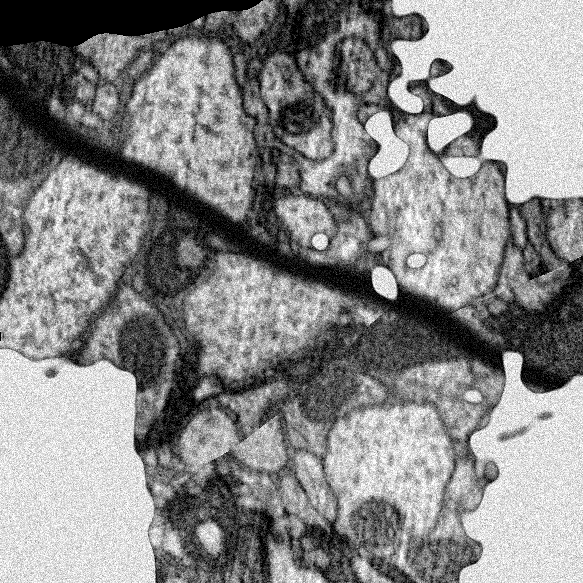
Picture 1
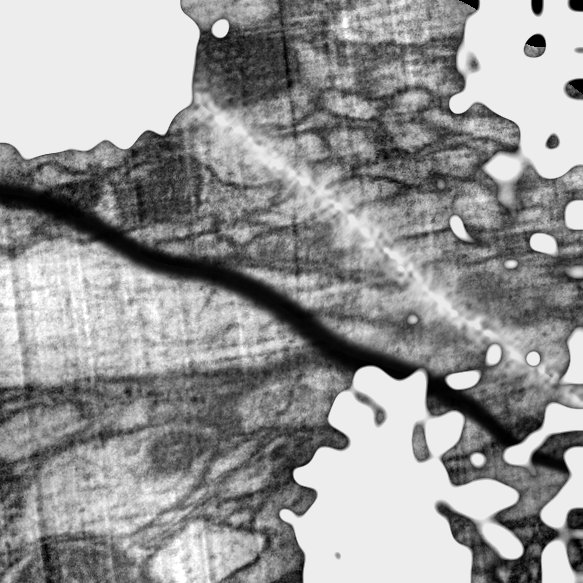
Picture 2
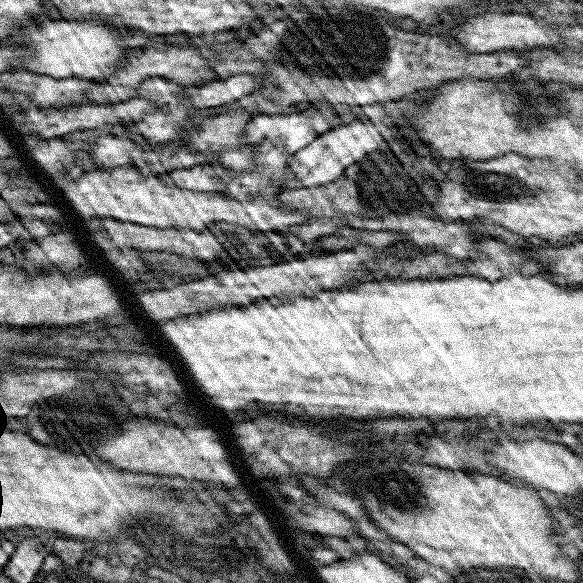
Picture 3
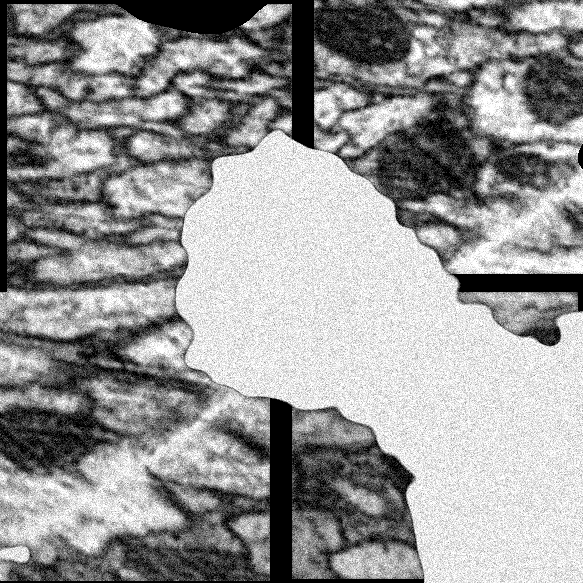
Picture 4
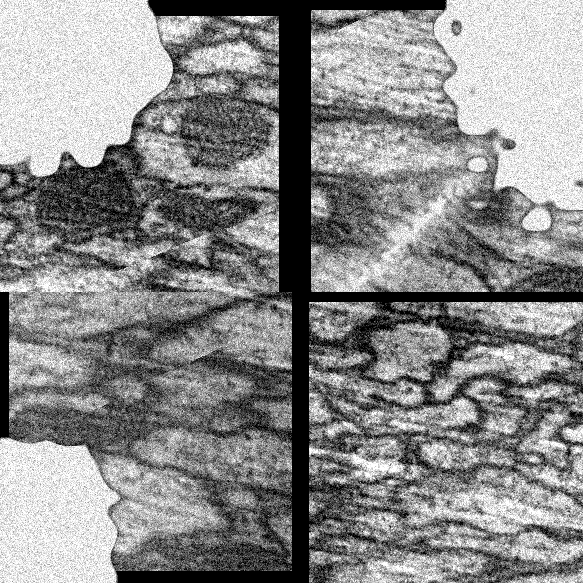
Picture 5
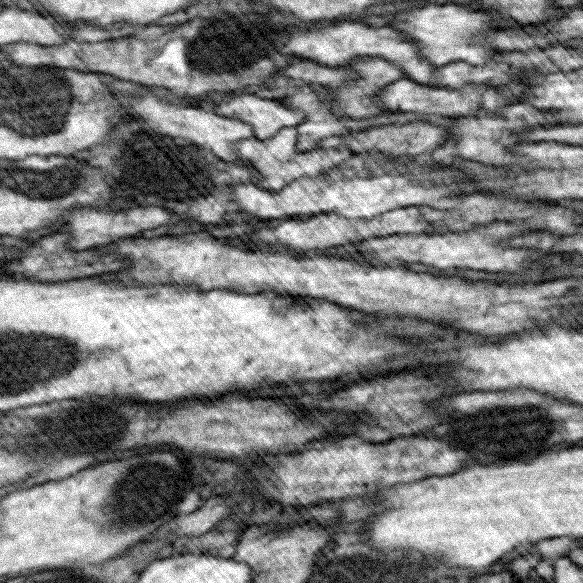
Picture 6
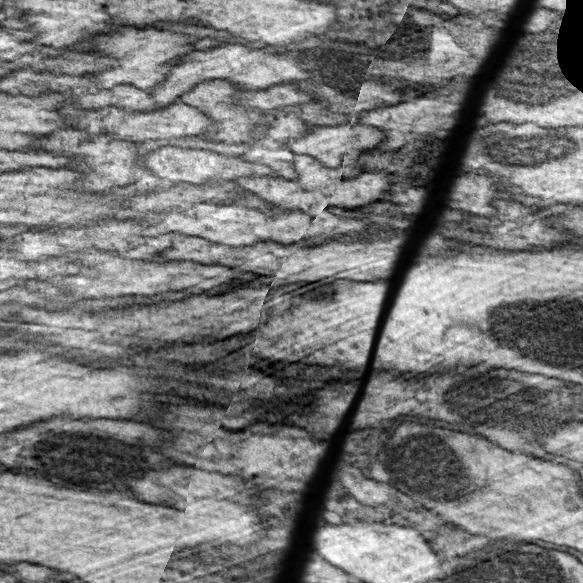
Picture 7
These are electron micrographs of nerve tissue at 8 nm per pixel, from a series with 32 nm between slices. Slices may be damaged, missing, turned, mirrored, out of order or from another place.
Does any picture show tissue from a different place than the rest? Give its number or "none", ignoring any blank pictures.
1

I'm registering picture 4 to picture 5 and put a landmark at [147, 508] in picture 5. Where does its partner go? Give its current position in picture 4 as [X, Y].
[113, 508]

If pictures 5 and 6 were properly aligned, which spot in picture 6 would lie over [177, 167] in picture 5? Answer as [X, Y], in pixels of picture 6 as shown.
[77, 137]

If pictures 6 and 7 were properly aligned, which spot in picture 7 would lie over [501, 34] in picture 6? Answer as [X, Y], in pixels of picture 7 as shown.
[79, 57]

